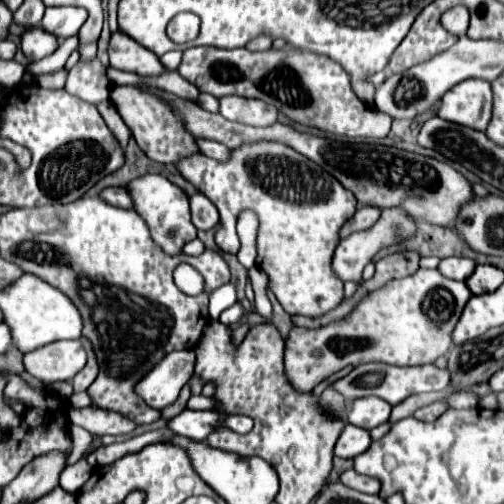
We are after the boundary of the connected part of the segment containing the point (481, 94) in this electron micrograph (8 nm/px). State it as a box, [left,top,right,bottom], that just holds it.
[437,78,491,132]

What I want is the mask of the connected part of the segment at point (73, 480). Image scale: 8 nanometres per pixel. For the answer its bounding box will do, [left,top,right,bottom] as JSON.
[59,458,93,494]

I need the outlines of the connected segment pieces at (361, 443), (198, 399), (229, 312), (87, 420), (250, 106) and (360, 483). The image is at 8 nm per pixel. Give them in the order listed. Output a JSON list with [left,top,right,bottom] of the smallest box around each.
[[335,424,371,458],[187,396,217,410],[219,302,245,326],[69,406,137,436],[219,96,265,126],[341,470,379,494]]

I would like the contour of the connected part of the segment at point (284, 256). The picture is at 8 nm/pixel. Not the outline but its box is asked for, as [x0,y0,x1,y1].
[175,140,357,318]

